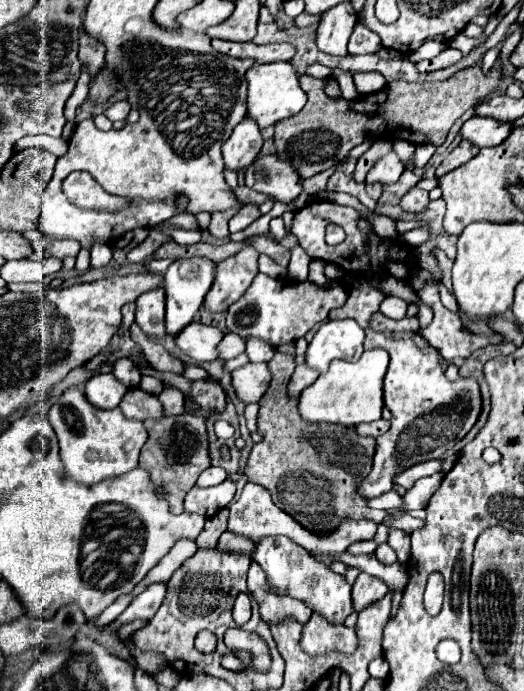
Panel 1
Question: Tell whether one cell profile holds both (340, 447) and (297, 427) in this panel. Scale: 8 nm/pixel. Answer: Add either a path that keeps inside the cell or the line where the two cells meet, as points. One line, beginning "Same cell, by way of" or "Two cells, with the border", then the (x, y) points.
Same cell, by way of (317, 439)

